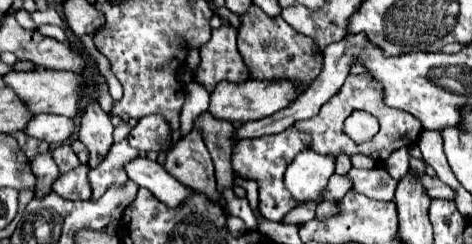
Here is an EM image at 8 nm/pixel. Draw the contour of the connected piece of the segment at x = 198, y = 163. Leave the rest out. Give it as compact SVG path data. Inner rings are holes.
M198 130L180 138L164 162L166 172L178 182L204 192L208 198L220 200L214 180L214 164Z

